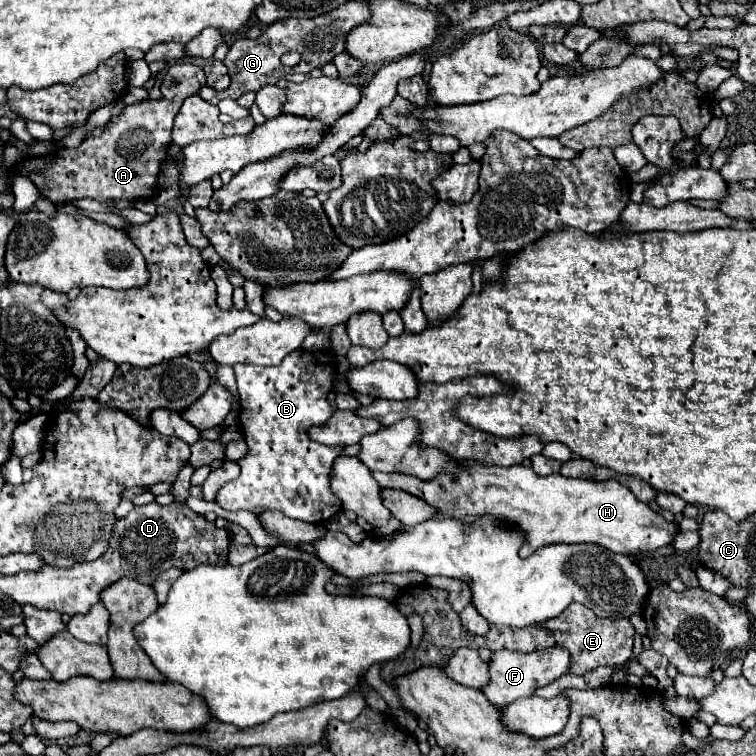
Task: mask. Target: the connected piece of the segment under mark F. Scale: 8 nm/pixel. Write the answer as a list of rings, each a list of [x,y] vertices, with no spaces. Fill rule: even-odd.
[[[550,647],[548,651],[534,651],[534,653],[516,653],[516,651],[496,651],[492,653],[492,659],[488,661],[488,671],[490,671],[490,681],[484,685],[480,691],[488,697],[488,701],[504,709],[512,701],[520,697],[532,697],[538,687],[544,687],[552,681],[556,681],[560,675],[568,671],[570,665],[570,655],[562,647]]]

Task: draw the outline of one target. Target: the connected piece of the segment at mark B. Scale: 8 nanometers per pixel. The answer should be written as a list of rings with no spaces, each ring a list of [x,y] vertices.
[[[304,349],[292,351],[288,357],[282,359],[276,367],[260,367],[260,365],[234,365],[236,379],[238,379],[238,393],[240,393],[240,415],[238,423],[244,433],[244,441],[248,451],[242,459],[238,459],[240,475],[234,481],[224,483],[216,495],[216,503],[226,511],[246,509],[260,517],[266,509],[280,511],[290,519],[310,521],[310,523],[324,523],[336,513],[342,511],[340,499],[332,495],[330,489],[330,475],[332,463],[340,455],[342,447],[328,447],[322,443],[312,441],[306,431],[312,425],[322,425],[332,417],[334,409],[328,403],[328,393],[332,389],[332,379],[336,375],[336,357],[330,353],[310,353]]]

